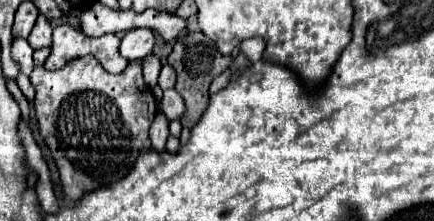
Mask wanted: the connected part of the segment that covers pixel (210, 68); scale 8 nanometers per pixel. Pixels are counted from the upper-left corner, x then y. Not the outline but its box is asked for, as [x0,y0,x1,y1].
[167,31,231,145]

